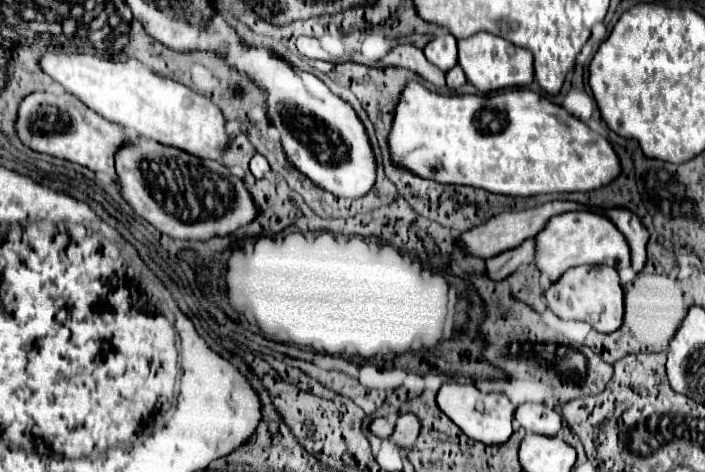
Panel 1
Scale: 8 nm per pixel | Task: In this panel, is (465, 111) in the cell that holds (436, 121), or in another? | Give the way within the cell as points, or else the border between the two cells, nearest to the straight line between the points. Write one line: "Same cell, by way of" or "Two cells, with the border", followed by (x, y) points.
Same cell, by way of (455, 123)

